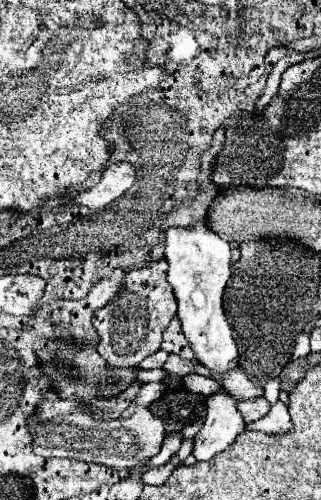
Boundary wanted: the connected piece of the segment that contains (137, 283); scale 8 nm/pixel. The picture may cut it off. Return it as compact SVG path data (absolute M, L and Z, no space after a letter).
M153 261L139 271L129 271L119 297L115 297L111 305L99 309L93 317L93 327L101 337L97 351L111 367L137 367L145 357L161 349L163 331L175 315L177 301L167 283L167 261Z

